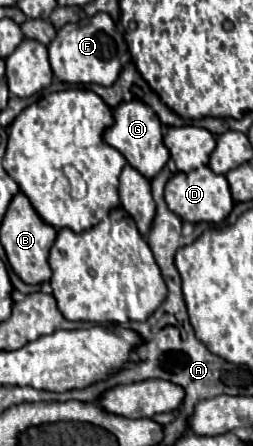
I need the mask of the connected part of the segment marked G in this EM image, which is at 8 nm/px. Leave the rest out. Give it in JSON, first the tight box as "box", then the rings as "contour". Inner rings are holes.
{"box":[105,101,169,179],"contour":[[[141,101],[121,103],[121,107],[117,107],[113,113],[115,113],[115,123],[105,131],[105,141],[111,147],[115,147],[127,159],[127,163],[133,169],[137,169],[143,177],[153,179],[165,167],[165,163],[169,161],[169,151],[163,145],[163,125],[161,125],[161,121]]]}

